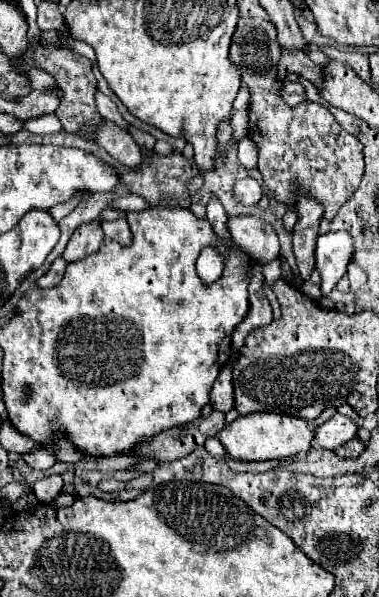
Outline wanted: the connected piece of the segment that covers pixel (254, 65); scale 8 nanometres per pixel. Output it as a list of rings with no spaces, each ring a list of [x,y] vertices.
[[[253,20],[253,24],[239,22],[237,30],[243,30],[243,44],[237,46],[237,40],[231,46],[231,60],[241,66],[243,86],[251,90],[249,104],[249,138],[259,148],[259,170],[263,182],[273,190],[279,202],[295,204],[297,196],[291,192],[293,184],[299,184],[307,190],[311,198],[317,198],[325,206],[323,218],[331,220],[337,210],[349,200],[357,190],[363,176],[363,144],[343,130],[333,114],[310,101],[297,106],[287,106],[279,94],[281,82],[277,80],[277,64],[281,58],[277,30],[269,20]]]

